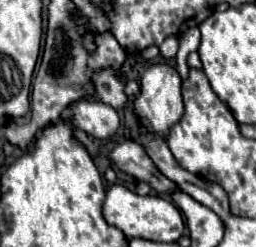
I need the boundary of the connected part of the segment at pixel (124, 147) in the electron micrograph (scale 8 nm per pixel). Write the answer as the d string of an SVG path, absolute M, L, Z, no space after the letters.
M131 139L121 141L119 145L113 147L113 151L109 153L109 159L117 169L129 173L137 181L147 183L151 189L155 189L163 197L169 197L169 191L179 191L177 183L173 183L161 171L157 171L145 147L141 147L137 141L131 141Z

